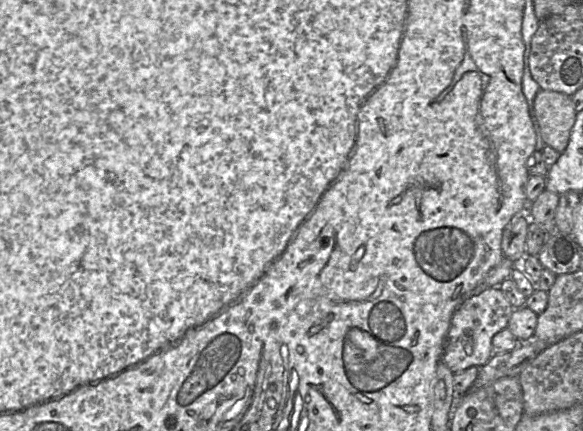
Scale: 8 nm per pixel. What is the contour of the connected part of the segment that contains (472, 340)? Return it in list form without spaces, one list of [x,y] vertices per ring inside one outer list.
[[[490,287],[479,294],[467,297],[451,319],[442,361],[453,373],[470,367],[484,366],[493,355],[493,339],[506,328],[514,308],[499,287]]]

